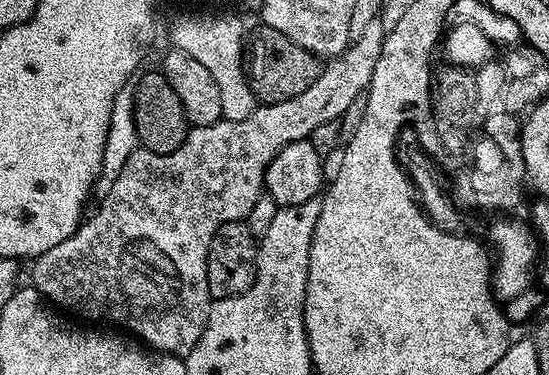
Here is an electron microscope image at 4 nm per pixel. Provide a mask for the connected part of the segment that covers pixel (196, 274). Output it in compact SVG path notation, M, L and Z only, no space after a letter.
M378 19L370 21L366 30L358 37L353 38L347 49L339 57L333 58L321 70L316 83L312 83L312 87L308 87L308 91L300 91L300 95L292 95L292 99L284 99L280 103L272 103L271 105L259 104L255 108L254 114L248 119L240 119L239 121L223 119L212 123L208 127L195 125L187 132L184 143L179 149L171 153L153 153L144 147L135 149L134 154L124 163L120 175L116 175L112 187L101 198L102 206L91 217L89 214L82 224L79 225L77 231L68 239L64 239L64 243L56 243L56 247L52 247L52 251L44 251L44 255L33 258L33 288L37 289L51 306L59 305L60 308L67 309L68 312L75 313L78 317L87 317L90 320L87 322L90 323L115 321L116 324L123 325L126 329L131 329L135 333L131 334L145 342L149 348L159 353L172 353L175 357L185 358L186 354L192 351L192 347L196 347L196 343L204 331L206 320L210 314L212 298L208 291L208 267L206 264L208 263L208 243L212 243L212 235L216 235L216 231L220 231L220 227L224 227L224 223L249 218L248 215L257 207L258 200L264 197L268 163L272 163L272 159L280 150L288 147L288 143L307 140L310 133L316 131L316 127L320 127L320 123L338 121L341 118L341 113L348 112L353 107L354 100L357 97L359 100L363 96L364 91L369 89L372 71L376 71L376 59L380 59L380 51L384 47L384 39L388 32L387 26L385 24L382 26L380 22L381 20Z

